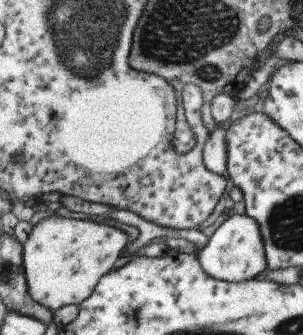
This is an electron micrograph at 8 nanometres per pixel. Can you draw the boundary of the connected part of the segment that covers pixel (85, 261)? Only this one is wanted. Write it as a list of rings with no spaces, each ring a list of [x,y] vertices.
[[[49,216],[33,227],[28,239],[24,243],[24,264],[30,294],[39,303],[53,311],[76,304],[80,306],[87,298],[94,294],[102,277],[111,272],[117,259],[121,257],[129,243],[129,235],[107,223],[75,219],[75,217]]]

